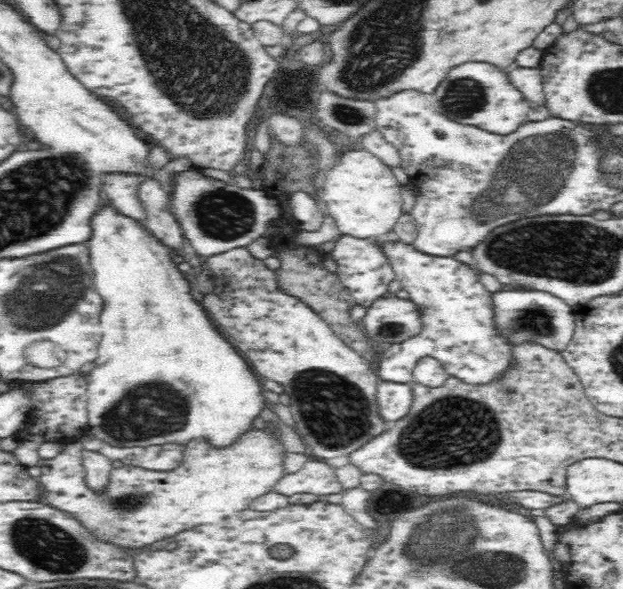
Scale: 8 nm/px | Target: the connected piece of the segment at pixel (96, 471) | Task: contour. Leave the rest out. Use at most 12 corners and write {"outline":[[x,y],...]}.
{"outline":[[83,450],[83,481],[101,495],[109,483],[111,460]]}

